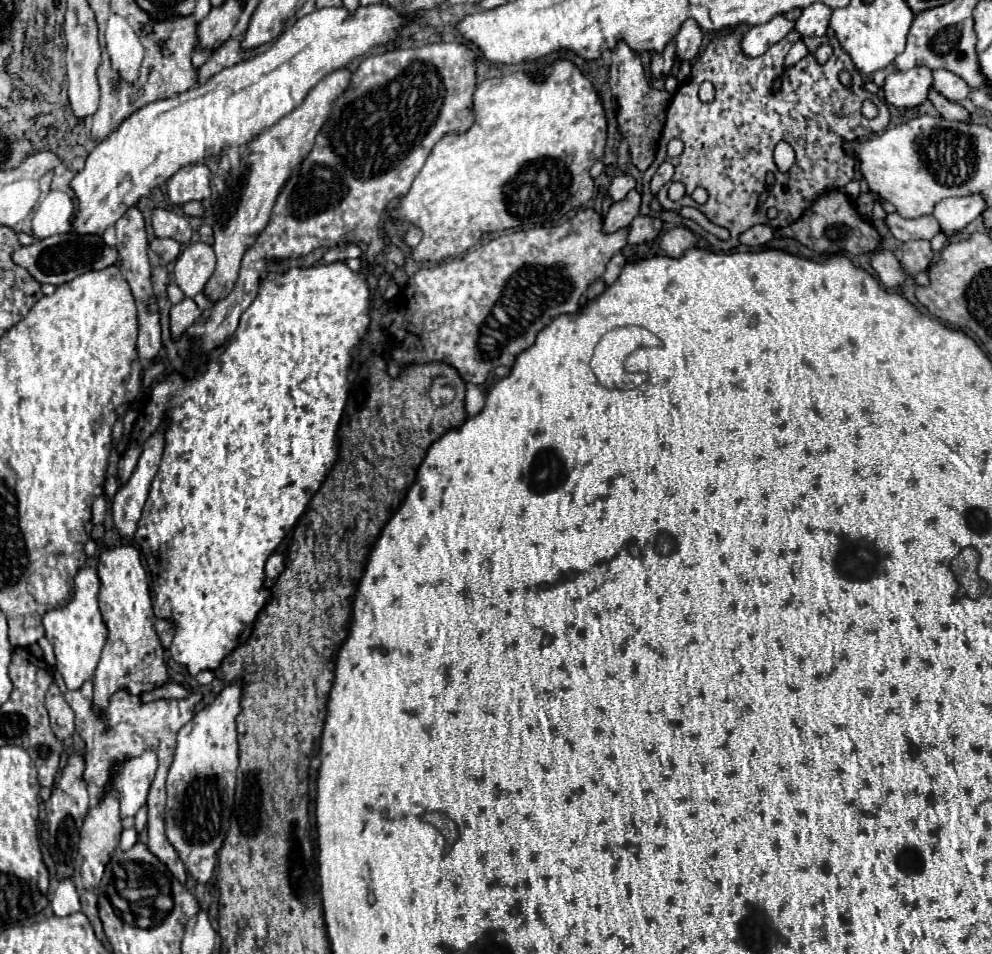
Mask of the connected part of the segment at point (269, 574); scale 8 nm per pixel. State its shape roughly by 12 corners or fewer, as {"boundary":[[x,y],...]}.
{"boundary":[[272,554],[266,562],[264,588],[270,588],[280,570],[284,570],[284,556]]}

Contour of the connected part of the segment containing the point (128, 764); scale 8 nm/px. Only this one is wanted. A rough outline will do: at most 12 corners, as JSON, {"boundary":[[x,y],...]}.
{"boundary":[[156,754],[124,762],[100,792],[120,794],[120,818],[146,804],[156,774]]}

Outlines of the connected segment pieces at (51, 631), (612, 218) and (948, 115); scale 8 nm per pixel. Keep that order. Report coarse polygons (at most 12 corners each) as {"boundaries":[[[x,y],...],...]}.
{"boundaries":[[[94,568],[44,614],[68,690],[94,678],[108,638]],[[630,190],[604,218],[604,232],[626,228],[638,216],[640,192]],[[930,90],[930,102],[946,120],[970,122],[970,112]]]}

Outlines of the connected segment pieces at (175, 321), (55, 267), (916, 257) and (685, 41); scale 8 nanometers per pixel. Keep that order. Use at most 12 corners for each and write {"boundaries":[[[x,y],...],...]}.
{"boundaries":[[[192,298],[170,310],[172,336],[198,322],[202,310]],[[62,234],[22,246],[14,262],[60,286],[116,264],[100,236]],[[928,240],[902,244],[900,264],[908,274],[928,270],[934,252]],[[688,18],[676,34],[676,54],[682,60],[698,56],[702,28]]]}

